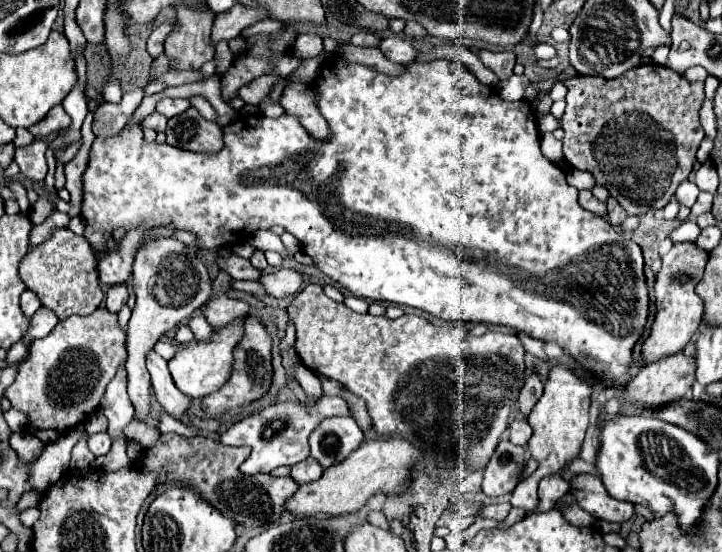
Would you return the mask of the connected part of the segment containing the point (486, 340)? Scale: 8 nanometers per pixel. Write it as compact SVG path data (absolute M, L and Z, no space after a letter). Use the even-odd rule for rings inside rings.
M309 283L287 307L289 319L295 325L295 351L303 365L317 375L341 381L351 393L365 399L373 427L379 435L403 435L435 447L447 455L465 453L473 473L483 473L491 453L495 451L503 431L509 425L511 401L523 389L525 351L517 335L503 331L487 331L481 337L467 333L463 325L433 325L419 315L401 315L399 319L361 315L351 311L345 303L329 299L321 285ZM483 387L507 387L503 401L479 401Z

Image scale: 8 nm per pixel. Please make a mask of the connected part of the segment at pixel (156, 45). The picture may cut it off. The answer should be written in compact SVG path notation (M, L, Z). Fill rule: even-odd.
M159 25L157 29L153 29L153 33L149 35L149 39L147 39L147 51L149 51L149 55L155 59L155 57L159 57L161 53L163 53L163 41L165 41L165 37L171 33L171 25Z

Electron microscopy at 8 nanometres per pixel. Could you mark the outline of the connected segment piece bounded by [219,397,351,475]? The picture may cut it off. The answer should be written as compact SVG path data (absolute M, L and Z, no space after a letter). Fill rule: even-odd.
M321 397L313 403L297 403L297 401L285 401L275 403L261 413L253 413L235 425L231 425L225 433L219 435L219 441L223 445L249 445L251 455L245 463L241 463L241 473L255 475L255 473L269 473L271 469L279 465L295 465L297 461L303 461L309 457L309 435L311 431L325 419L325 417L351 417L351 405L343 397Z

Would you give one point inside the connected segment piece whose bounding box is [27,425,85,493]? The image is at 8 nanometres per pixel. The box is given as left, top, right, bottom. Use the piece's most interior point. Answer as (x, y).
(54, 461)

